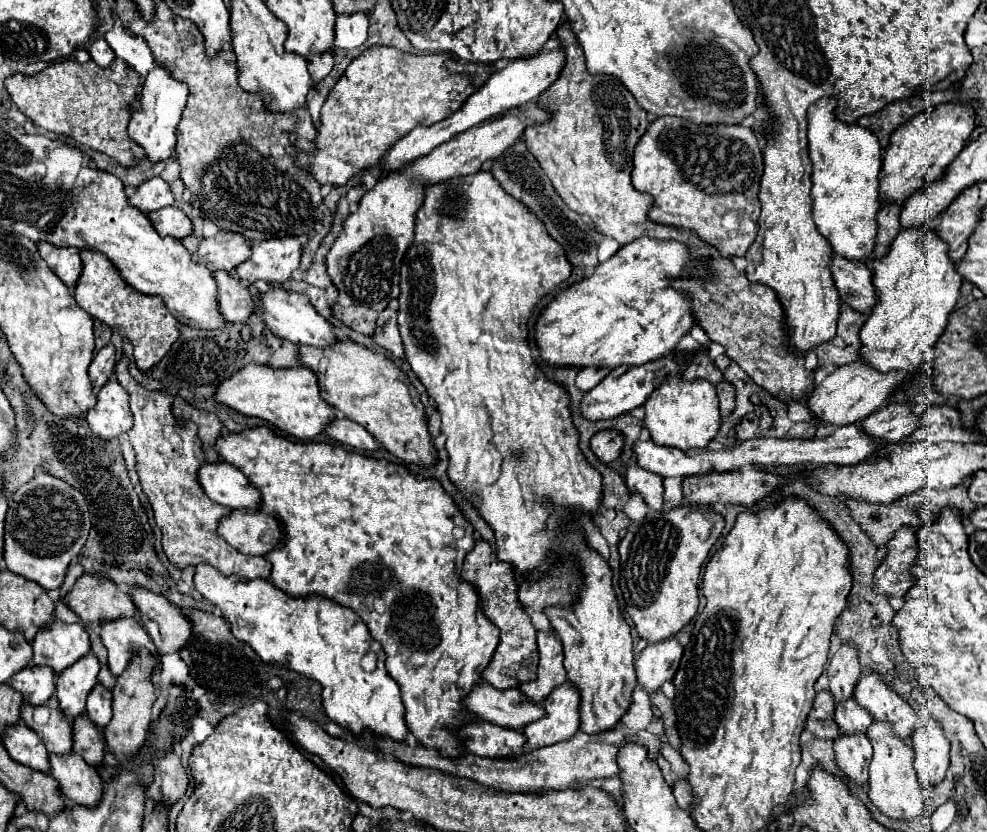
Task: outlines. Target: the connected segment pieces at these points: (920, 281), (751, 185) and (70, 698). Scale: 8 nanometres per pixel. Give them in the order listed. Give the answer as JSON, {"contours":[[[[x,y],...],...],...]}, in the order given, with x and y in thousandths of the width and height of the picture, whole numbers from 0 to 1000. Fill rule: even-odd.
{"contours":[[[[898,240],[890,255],[886,308],[890,313],[883,313],[881,320],[888,327],[886,341],[892,351],[892,365],[873,394],[871,409],[875,409],[875,418],[871,421],[871,430],[892,447],[918,445],[922,452],[926,452],[934,438],[944,430],[946,413],[956,399],[960,380],[973,358],[975,334],[969,327],[967,313],[960,308],[960,293],[944,276],[934,276],[928,272],[912,276],[912,255],[914,245],[902,240]]],[[[673,139],[665,142],[644,173],[640,221],[644,228],[657,231],[663,238],[657,255],[661,267],[705,279],[736,310],[756,305],[768,281],[768,260],[772,255],[768,224],[772,202],[772,183],[760,154],[752,149],[703,149],[699,144]]],[[[85,788],[85,793],[79,793],[69,803],[69,808],[63,808],[57,820],[57,834],[61,851],[69,863],[79,863],[87,853],[87,839],[93,832],[93,827],[99,822],[99,805],[101,798],[97,788]]]]}

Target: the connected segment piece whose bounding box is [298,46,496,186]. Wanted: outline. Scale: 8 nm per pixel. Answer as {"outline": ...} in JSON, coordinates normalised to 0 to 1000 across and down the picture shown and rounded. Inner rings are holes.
{"outline":[[[375,55],[353,77],[347,94],[332,113],[326,127],[326,154],[322,156],[322,163],[318,168],[322,183],[316,188],[304,185],[302,200],[308,204],[312,202],[324,221],[349,224],[357,212],[375,200],[381,200],[387,188],[421,151],[436,151],[460,137],[470,125],[470,120],[474,120],[488,101],[492,101],[492,96],[501,87],[501,77],[478,77],[460,72],[452,63],[411,65],[395,55]]]}

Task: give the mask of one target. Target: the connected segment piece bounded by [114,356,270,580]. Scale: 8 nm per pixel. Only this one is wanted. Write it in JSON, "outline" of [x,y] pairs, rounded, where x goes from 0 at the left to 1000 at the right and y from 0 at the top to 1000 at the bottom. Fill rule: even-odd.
{"outline":[[[128,428],[118,435],[116,447],[118,447],[118,457],[122,459],[122,464],[132,474],[132,490],[136,495],[136,512],[130,519],[130,529],[138,543],[138,567],[140,567],[144,589],[154,606],[158,630],[162,632],[162,639],[164,639],[164,659],[166,659],[170,673],[180,683],[199,680],[203,675],[209,675],[209,678],[217,678],[229,692],[241,690],[243,695],[270,695],[272,697],[274,678],[267,673],[267,668],[243,666],[243,663],[239,663],[239,659],[235,659],[231,651],[227,651],[219,642],[223,623],[231,620],[233,613],[223,608],[223,606],[217,606],[201,582],[199,567],[207,558],[207,543],[205,543],[203,526],[199,522],[199,510],[193,510],[193,507],[182,510],[182,505],[174,498],[176,476],[172,471],[168,471],[168,469],[154,471],[154,469],[146,466],[142,459],[138,459],[130,447],[130,430]]]}

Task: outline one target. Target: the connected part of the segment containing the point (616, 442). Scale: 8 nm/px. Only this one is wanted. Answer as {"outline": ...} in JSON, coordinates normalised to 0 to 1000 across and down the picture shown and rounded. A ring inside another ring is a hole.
{"outline":[[[610,517],[610,519],[602,522],[602,526],[598,529],[598,536],[608,553],[618,558],[630,546],[632,526],[628,524],[626,517]]]}

